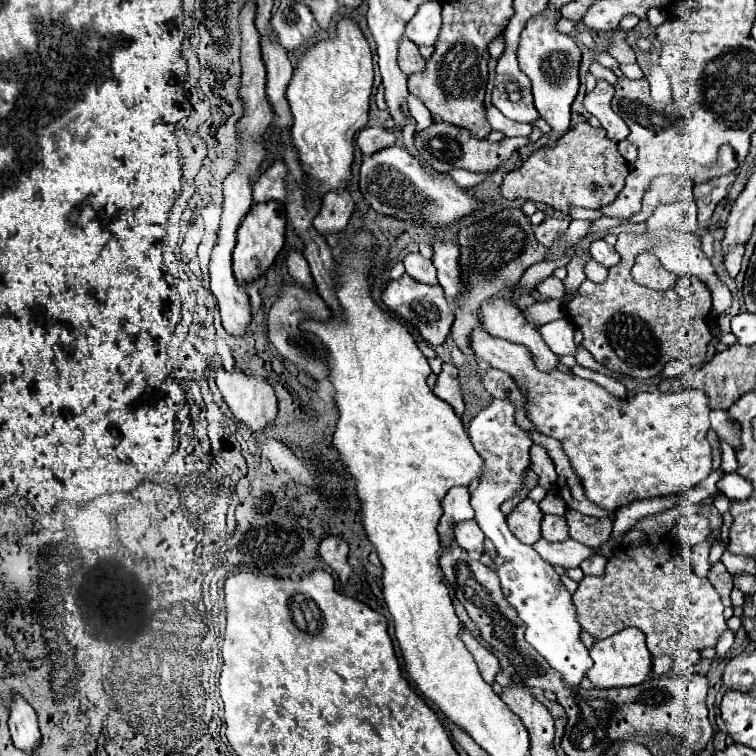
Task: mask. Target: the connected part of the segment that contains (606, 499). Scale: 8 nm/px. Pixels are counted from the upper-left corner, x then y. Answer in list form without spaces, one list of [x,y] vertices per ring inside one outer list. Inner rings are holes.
[[[486,331],[472,333],[472,349],[492,367],[510,373],[518,387],[522,387],[528,399],[526,417],[532,421],[536,431],[562,443],[562,449],[570,459],[572,471],[582,481],[586,497],[594,505],[614,513],[620,507],[630,505],[632,501],[686,493],[712,473],[712,447],[706,439],[706,433],[710,429],[708,415],[712,409],[708,405],[710,401],[706,393],[702,393],[700,389],[680,389],[674,393],[654,391],[638,393],[632,399],[616,399],[594,381],[580,379],[572,373],[562,373],[558,369],[552,369],[550,373],[538,369],[530,351],[524,345],[510,343],[506,339],[494,339]]]

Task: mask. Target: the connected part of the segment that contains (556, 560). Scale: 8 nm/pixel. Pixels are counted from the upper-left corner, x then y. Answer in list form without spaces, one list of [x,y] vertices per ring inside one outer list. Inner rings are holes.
[[[538,539],[532,547],[550,565],[560,565],[564,569],[580,567],[580,563],[584,559],[588,559],[588,557],[592,557],[596,553],[594,549],[588,549],[586,545],[582,545],[582,543],[574,541],[574,539],[568,539],[568,541],[562,541],[562,543],[550,543],[546,539]]]

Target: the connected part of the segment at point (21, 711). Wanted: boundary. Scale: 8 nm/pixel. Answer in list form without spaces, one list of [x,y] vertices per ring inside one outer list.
[[[14,693],[14,697],[12,697],[8,727],[12,733],[12,741],[18,749],[32,753],[38,747],[40,729],[38,729],[36,713],[30,707],[30,703],[24,697],[20,697],[18,693]]]

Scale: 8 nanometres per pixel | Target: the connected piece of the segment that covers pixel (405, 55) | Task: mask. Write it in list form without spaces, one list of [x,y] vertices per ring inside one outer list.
[[[404,37],[404,39],[400,41],[398,67],[400,67],[406,75],[422,73],[422,69],[426,67],[426,61],[424,61],[422,55],[418,53],[418,47],[416,47],[412,41],[408,41],[408,37]]]

